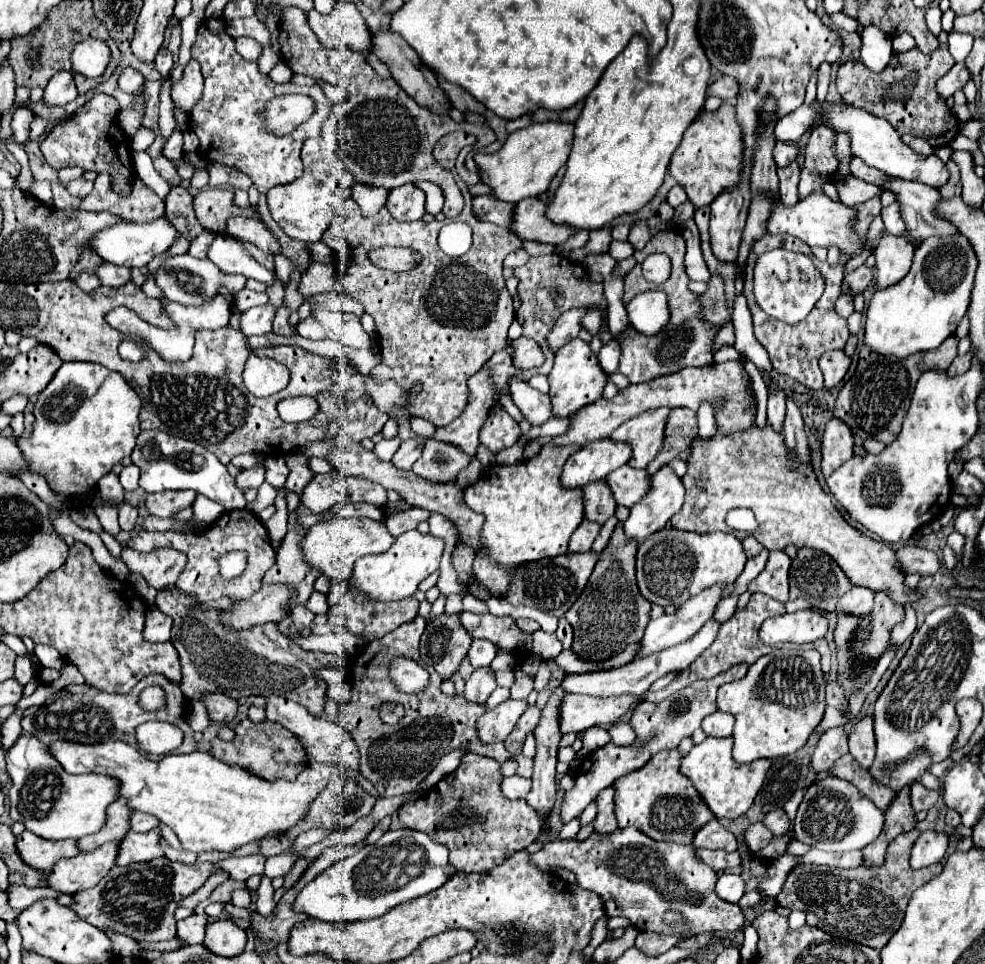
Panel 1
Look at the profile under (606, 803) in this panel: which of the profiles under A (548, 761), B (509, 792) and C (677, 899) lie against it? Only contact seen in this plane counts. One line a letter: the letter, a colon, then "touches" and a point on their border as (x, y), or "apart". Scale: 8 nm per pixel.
A: apart
B: apart
C: touches (605, 834)

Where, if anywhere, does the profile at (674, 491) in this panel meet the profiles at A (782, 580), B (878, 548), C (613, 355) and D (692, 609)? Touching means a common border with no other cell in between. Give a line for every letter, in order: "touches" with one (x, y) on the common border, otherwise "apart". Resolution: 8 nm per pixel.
A: apart
B: touches (683, 499)
C: apart
D: apart

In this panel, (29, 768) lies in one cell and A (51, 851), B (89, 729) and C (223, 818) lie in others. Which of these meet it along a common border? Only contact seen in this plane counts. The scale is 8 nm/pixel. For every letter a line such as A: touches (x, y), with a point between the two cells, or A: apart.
A: touches (48, 839)
B: touches (35, 737)
C: touches (83, 773)

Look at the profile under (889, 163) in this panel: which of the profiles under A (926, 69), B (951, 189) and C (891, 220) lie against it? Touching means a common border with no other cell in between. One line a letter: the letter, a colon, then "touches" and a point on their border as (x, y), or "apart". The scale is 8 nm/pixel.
A: touches (873, 115)
B: touches (949, 176)
C: apart

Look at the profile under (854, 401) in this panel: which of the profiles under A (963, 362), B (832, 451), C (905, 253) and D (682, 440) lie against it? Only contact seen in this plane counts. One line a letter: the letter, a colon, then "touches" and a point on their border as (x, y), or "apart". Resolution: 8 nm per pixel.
A: touches (951, 363)
B: touches (845, 424)
C: apart
D: apart

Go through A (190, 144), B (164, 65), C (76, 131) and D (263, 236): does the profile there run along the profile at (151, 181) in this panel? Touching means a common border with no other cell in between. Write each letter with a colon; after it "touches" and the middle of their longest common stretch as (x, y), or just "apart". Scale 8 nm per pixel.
A: apart
B: apart
C: touches (133, 166)
D: apart

